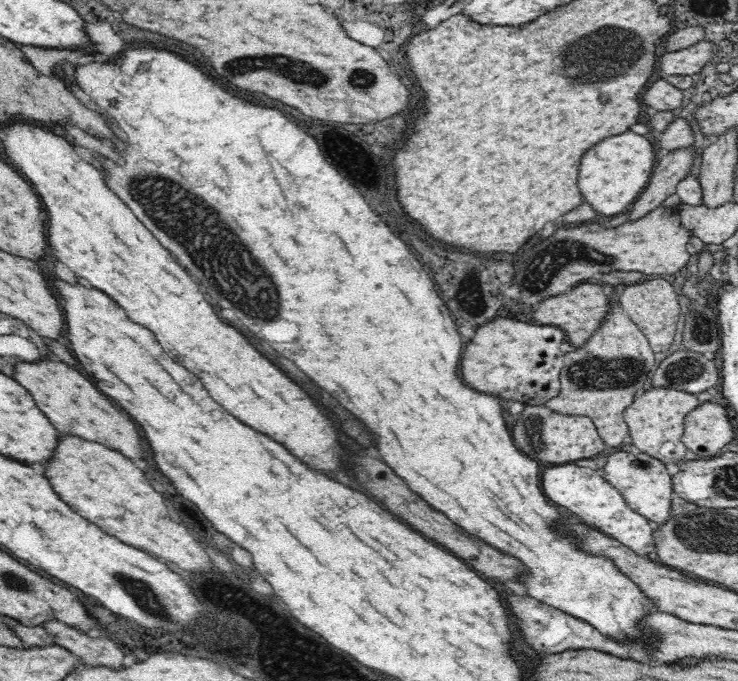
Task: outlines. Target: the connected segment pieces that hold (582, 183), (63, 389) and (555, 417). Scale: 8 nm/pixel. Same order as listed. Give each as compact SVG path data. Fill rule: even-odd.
M624 132L620 136L610 136L600 144L592 146L580 160L578 188L584 200L600 214L612 216L625 212L634 204L638 194L644 190L660 156L650 136L638 136L634 132Z
M46 357L39 361L20 361L14 365L13 374L13 379L18 384L24 384L24 388L28 388L37 407L48 416L50 424L54 424L56 430L80 436L90 442L100 442L108 448L120 450L128 458L146 456L144 438L140 438L140 432L128 418L128 414L116 410L92 382L88 382L68 364L52 362Z
M545 405L528 406L515 416L512 436L516 440L516 446L542 462L552 464L566 464L574 460L594 459L597 454L606 450L606 445L598 434L597 426L591 418L582 415L565 415Z

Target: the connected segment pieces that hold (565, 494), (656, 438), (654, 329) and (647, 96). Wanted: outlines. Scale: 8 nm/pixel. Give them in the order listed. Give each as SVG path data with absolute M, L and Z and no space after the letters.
M576 464L546 468L542 472L544 494L552 502L556 502L558 506L564 506L570 512L578 514L581 523L619 540L636 554L645 556L649 552L655 552L654 531L650 527L650 522L646 517L632 510L624 500L622 493L596 472L602 472L602 470L582 468L582 466L576 466Z
M653 387L636 396L623 412L631 443L640 451L662 461L664 465L682 462L687 451L681 439L684 432L684 417L699 404L695 394L674 388Z
M661 278L643 283L624 285L621 292L616 292L624 312L632 319L640 332L646 336L652 350L656 352L668 351L674 342L676 322L680 314L680 302L676 299L672 285Z
M655 78L642 94L641 102L649 106L651 112L672 111L682 102L682 90L662 78Z

